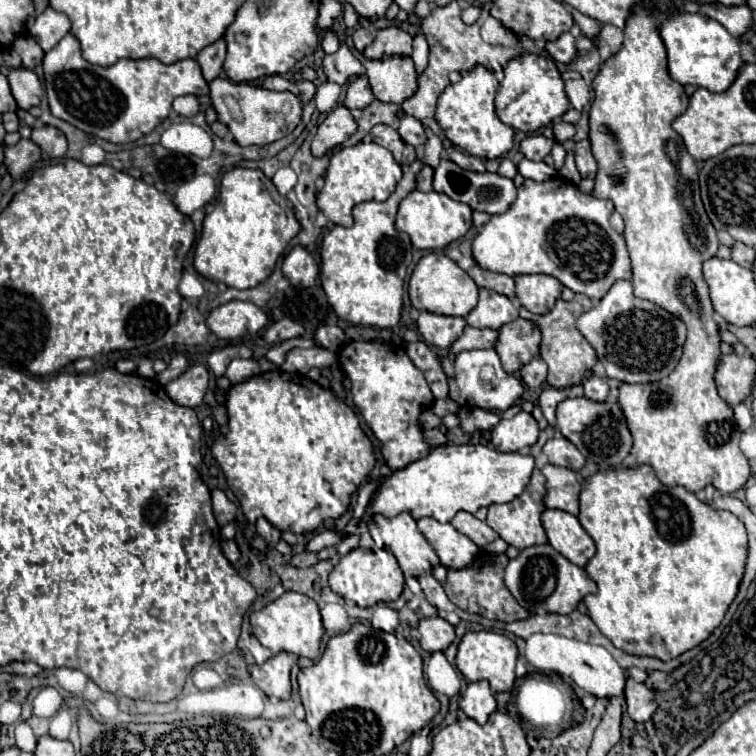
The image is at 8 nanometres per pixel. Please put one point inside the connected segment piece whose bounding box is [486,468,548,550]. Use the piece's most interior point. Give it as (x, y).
(518, 522)

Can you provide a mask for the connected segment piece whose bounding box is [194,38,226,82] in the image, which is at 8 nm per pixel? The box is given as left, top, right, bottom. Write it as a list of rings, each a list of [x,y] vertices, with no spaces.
[[[222,38],[216,40],[214,44],[206,46],[202,52],[198,52],[198,56],[194,60],[200,64],[202,76],[206,82],[212,82],[222,72],[224,56],[226,56],[226,44]]]

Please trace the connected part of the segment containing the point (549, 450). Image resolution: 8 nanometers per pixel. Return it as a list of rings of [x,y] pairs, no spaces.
[[[556,434],[552,440],[548,440],[546,446],[542,448],[542,452],[548,456],[550,464],[554,464],[554,466],[580,470],[586,464],[586,458],[578,452],[578,448],[560,434]]]

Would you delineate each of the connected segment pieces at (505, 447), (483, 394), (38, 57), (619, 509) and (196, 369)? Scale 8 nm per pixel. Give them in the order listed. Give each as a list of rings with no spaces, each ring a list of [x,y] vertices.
[[[520,412],[510,420],[502,420],[492,428],[492,446],[500,452],[518,452],[538,440],[538,422],[528,412]]]
[[[482,348],[482,350],[464,350],[460,354],[456,354],[454,360],[454,376],[448,378],[448,386],[450,386],[450,398],[462,406],[462,408],[482,408],[488,412],[504,412],[508,410],[512,404],[516,404],[524,392],[522,382],[508,374],[502,368],[500,356],[496,354],[494,348]]]
[[[20,36],[20,38],[16,38],[14,44],[12,44],[12,48],[20,54],[22,64],[24,64],[26,68],[34,68],[36,64],[42,62],[42,58],[44,58],[44,50],[36,44],[36,40],[30,42],[28,38],[30,38],[30,36]]]
[[[650,466],[636,470],[604,470],[584,482],[580,492],[582,528],[596,544],[594,558],[586,564],[598,592],[584,596],[584,604],[600,632],[630,656],[672,660],[704,642],[720,624],[736,598],[748,554],[744,524],[726,510],[714,510],[682,486],[666,488]]]
[[[194,364],[194,366],[188,366],[176,380],[168,382],[166,392],[176,404],[196,408],[204,400],[208,380],[210,380],[208,368],[200,366],[200,364]]]

